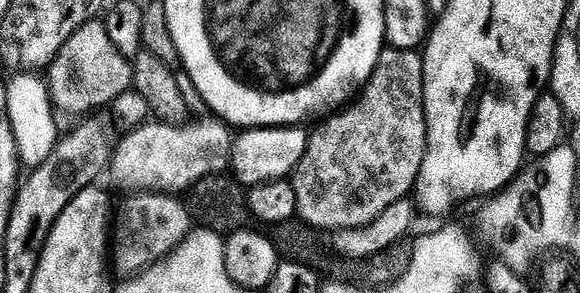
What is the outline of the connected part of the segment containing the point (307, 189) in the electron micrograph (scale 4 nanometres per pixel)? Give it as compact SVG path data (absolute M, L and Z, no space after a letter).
M387 46L380 53L378 64L372 73L372 77L366 82L366 86L358 92L353 102L333 112L329 117L323 118L319 123L322 124L314 132L312 130L309 132L304 157L300 157L292 176L292 182L296 189L297 218L309 227L315 229L323 227L324 230L331 231L331 233L356 229L376 221L376 217L380 217L380 213L384 213L384 209L388 209L388 205L396 205L396 201L407 198L415 190L418 174L426 156L426 106L424 105L424 65L422 64L422 55L418 51L405 51L404 49Z

